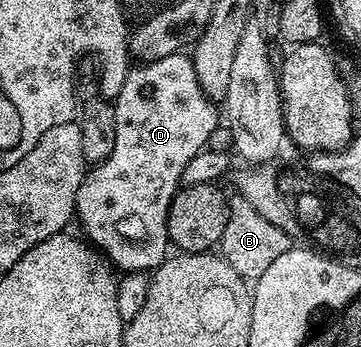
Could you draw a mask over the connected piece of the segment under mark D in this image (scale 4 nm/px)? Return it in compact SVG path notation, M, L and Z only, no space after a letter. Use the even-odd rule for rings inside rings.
M177 52L170 56L162 56L162 60L145 62L137 65L135 68L129 69L128 75L126 76L126 84L122 84L122 92L118 92L118 96L114 99L114 105L116 108L114 152L110 152L110 156L105 162L95 163L95 165L85 173L84 179L82 180L82 188L78 188L75 217L78 219L78 222L80 218L81 224L84 225L85 232L83 231L83 233L86 235L87 241L91 243L95 249L99 250L117 271L151 272L160 266L165 258L169 257L168 209L172 203L173 196L181 187L180 177L182 176L182 171L186 169L186 164L190 164L190 159L193 158L193 156L198 156L198 152L207 147L208 141L210 140L210 132L216 130L218 125L216 110L218 114L218 106L213 99L207 98L202 92L202 88L198 84L198 76L194 72L192 59L184 52Z

